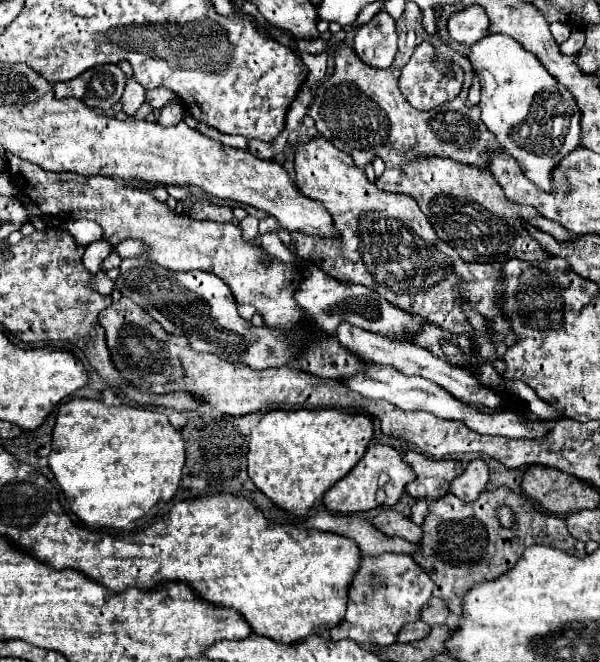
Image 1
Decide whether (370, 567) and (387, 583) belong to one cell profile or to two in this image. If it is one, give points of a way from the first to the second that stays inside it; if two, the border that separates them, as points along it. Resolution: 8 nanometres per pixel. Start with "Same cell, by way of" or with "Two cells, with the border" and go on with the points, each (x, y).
Same cell, by way of (384, 572)

